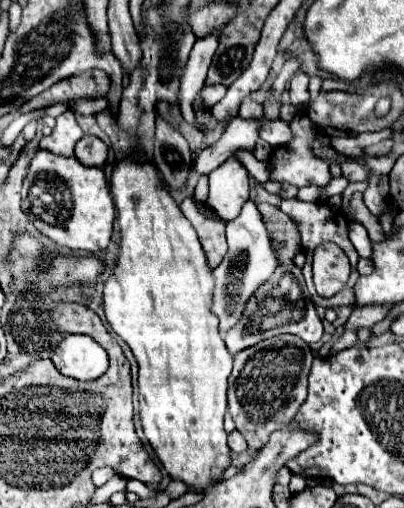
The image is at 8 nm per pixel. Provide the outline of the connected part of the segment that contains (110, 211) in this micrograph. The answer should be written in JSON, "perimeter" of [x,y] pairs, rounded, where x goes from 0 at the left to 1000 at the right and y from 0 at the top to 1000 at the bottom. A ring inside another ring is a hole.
{"perimeter":[[[97,297],[72,329],[72,344],[92,344],[92,341],[136,341],[141,348],[151,348],[151,356],[161,356],[171,364],[176,388],[181,388],[176,427],[156,443],[121,443],[106,431],[72,419],[72,431],[97,451],[97,459],[121,467],[126,474],[141,478],[141,486],[166,490],[166,494],[240,498],[240,494],[265,490],[265,482],[275,474],[275,459],[280,459],[285,407],[280,407],[280,392],[270,384],[270,368],[265,368],[255,333],[196,325],[196,317],[186,317],[186,309],[146,309],[121,297]]]}

